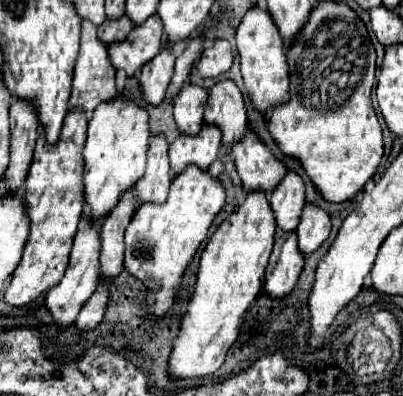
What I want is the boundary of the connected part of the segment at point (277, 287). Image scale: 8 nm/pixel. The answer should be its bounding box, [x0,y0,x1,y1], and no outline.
[265,231,305,299]

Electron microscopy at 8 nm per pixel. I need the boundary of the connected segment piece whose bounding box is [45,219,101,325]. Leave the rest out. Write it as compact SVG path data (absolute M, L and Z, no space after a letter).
M81 219L79 221L79 231L75 235L73 251L71 251L71 257L69 257L67 271L65 271L63 279L55 287L49 289L47 299L45 299L47 309L53 313L53 317L59 325L73 323L75 317L79 315L81 307L85 305L85 301L93 295L93 291L99 283L99 253L101 253L99 223L91 223L91 219Z

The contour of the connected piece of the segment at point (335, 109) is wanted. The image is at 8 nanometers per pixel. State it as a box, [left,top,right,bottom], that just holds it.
[269,1,383,201]

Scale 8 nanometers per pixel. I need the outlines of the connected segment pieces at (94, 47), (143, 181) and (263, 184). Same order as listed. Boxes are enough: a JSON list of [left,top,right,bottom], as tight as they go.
[[69,21,117,113],[135,133,171,203],[231,127,287,191]]

